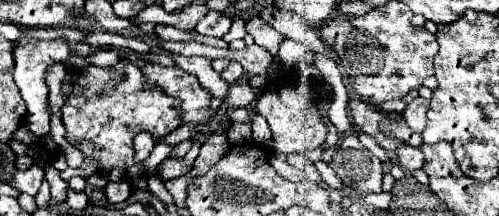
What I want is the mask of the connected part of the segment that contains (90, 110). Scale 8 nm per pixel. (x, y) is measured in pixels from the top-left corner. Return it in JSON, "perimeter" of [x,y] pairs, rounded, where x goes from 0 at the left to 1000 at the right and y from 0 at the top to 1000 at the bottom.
{"perimeter":[[[236,278],[224,315],[172,306],[152,333],[152,370],[120,509],[132,648],[172,731],[192,741],[196,796],[220,843],[265,833],[289,806],[289,750],[269,731],[269,630],[297,611],[309,648],[321,648],[357,593],[365,574],[361,454],[333,444],[317,398],[293,380],[285,315],[257,278]]]}

